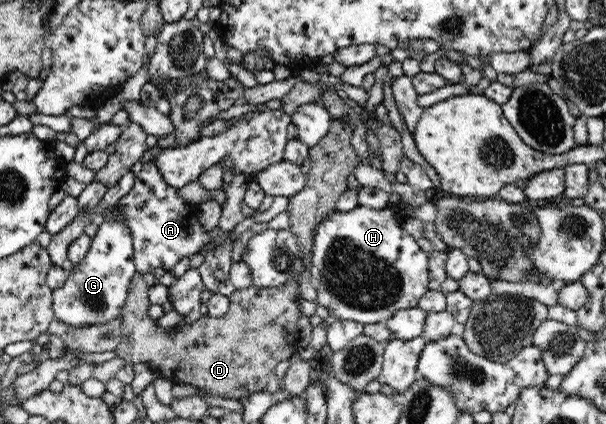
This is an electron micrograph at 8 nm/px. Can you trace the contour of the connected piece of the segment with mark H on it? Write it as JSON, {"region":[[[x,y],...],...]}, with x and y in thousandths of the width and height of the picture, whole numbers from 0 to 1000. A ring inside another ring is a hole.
{"region":[[[592,481],[576,500],[550,495],[530,514],[513,557],[512,656],[523,686],[521,712],[558,752],[599,767],[637,759],[655,731],[690,722],[710,682],[708,597],[695,590],[685,561],[665,542],[668,514],[672,509],[655,481],[642,481],[629,495]]]}

